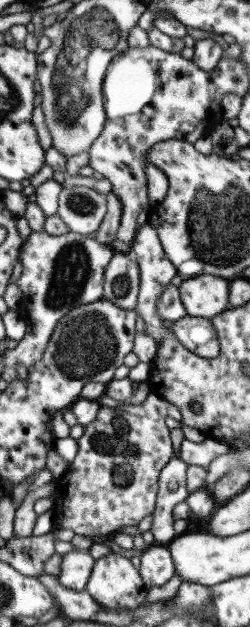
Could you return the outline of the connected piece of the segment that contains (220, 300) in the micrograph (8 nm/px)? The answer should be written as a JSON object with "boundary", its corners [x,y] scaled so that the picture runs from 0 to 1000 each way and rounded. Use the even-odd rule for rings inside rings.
{"boundary":[[[800,437],[744,443],[712,455],[712,467],[748,504],[840,510],[900,496],[916,448]]]}

